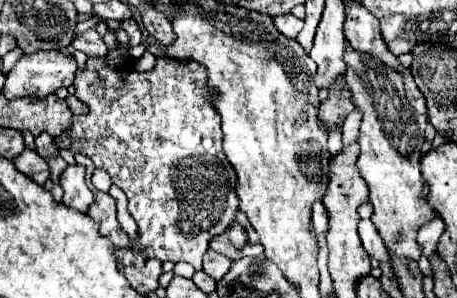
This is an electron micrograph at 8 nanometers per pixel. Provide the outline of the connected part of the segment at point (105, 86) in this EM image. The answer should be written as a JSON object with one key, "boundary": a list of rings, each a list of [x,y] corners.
{"boundary":[[[116,43],[116,51],[120,51],[126,61],[122,61],[114,69],[108,67],[108,57],[88,57],[86,59],[86,67],[78,69],[76,79],[74,79],[76,97],[82,99],[88,105],[90,111],[86,115],[82,115],[82,117],[74,117],[72,125],[56,139],[56,143],[58,143],[58,147],[68,147],[74,153],[80,151],[80,153],[88,155],[94,161],[94,165],[98,169],[104,169],[112,177],[114,185],[118,185],[126,193],[126,197],[128,197],[128,211],[130,211],[130,215],[138,223],[138,237],[130,239],[130,249],[134,253],[142,253],[144,257],[156,257],[160,261],[172,261],[172,263],[186,261],[194,269],[202,269],[202,257],[208,251],[210,239],[214,239],[216,235],[222,235],[232,225],[232,221],[236,219],[236,211],[238,211],[238,197],[234,193],[234,189],[236,189],[236,173],[234,173],[234,167],[230,165],[230,161],[226,159],[226,155],[222,151],[220,115],[218,115],[218,111],[214,107],[214,101],[210,101],[210,91],[212,89],[206,87],[206,67],[200,65],[198,61],[184,63],[184,61],[176,61],[176,59],[170,59],[170,57],[160,57],[158,63],[156,63],[156,67],[152,71],[142,73],[142,71],[136,69],[138,59],[134,59],[134,57],[128,55],[128,47],[126,45]]]}

